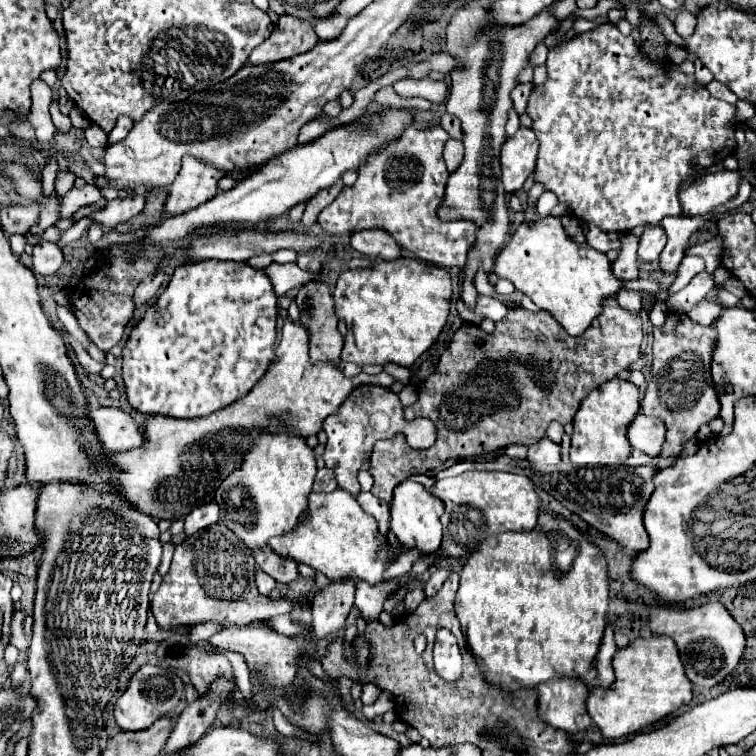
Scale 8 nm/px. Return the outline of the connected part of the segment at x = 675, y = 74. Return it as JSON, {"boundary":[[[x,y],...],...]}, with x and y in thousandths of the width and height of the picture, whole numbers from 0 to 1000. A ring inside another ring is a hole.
{"boundary":[[[803,29],[795,32],[787,40],[763,45],[758,53],[747,56],[745,61],[729,63],[726,77],[724,77],[724,106],[716,114],[708,114],[697,146],[700,156],[705,159],[705,175],[710,177],[713,185],[713,206],[710,206],[710,222],[708,222],[708,241],[716,241],[721,251],[729,251],[742,270],[753,272],[753,280],[763,286],[766,291],[776,296],[787,296],[798,307],[832,307],[840,299],[858,299],[858,296],[872,296],[880,286],[898,286],[898,243],[917,230],[914,212],[922,212],[925,220],[935,222],[940,217],[954,214],[956,209],[967,206],[975,196],[972,185],[972,140],[962,138],[956,132],[948,132],[938,127],[935,116],[927,114],[919,101],[903,98],[896,93],[896,85],[880,77],[880,85],[864,82],[856,77],[856,71],[848,66],[848,58],[837,48],[824,48],[813,32]]]}

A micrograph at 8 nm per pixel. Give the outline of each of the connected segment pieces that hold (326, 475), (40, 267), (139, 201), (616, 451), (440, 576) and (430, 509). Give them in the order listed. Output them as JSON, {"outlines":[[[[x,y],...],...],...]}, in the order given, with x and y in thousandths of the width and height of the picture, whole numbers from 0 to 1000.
{"outlines":[[[[425,619],[417,630],[414,648],[417,651],[438,651],[443,646],[446,646],[446,635],[443,635],[443,627],[438,624],[438,619]]],[[[54,320],[44,328],[44,354],[49,362],[70,365],[75,362],[81,349],[83,349],[83,336],[75,323]]],[[[179,257],[179,259],[168,259],[168,262],[155,262],[142,267],[139,278],[126,280],[126,294],[142,299],[142,302],[152,302],[160,294],[168,294],[171,288],[181,286],[192,272],[192,259],[189,257]]],[[[811,500],[792,513],[787,513],[766,537],[766,545],[758,556],[755,574],[755,611],[766,616],[776,614],[798,614],[798,616],[819,616],[832,606],[835,590],[829,585],[827,569],[837,550],[845,548],[845,516],[832,503]]],[[[578,751],[578,754],[570,759],[570,765],[567,765],[565,772],[562,772],[562,786],[565,786],[565,791],[570,791],[570,788],[578,786],[578,780],[586,775],[586,770],[591,767],[591,762],[594,762],[594,754],[589,754],[589,751]]],[[[536,635],[522,646],[517,664],[517,704],[525,709],[533,728],[554,728],[557,733],[573,733],[583,725],[583,680],[586,664],[573,656],[567,648],[557,646],[557,640]]]]}

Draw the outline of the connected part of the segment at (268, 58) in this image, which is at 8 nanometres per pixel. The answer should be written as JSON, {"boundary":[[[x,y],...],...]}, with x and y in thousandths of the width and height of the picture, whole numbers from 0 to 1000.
{"boundary":[[[372,21],[358,48],[337,63],[327,85],[361,85],[409,69],[422,56],[414,32],[390,21]]]}

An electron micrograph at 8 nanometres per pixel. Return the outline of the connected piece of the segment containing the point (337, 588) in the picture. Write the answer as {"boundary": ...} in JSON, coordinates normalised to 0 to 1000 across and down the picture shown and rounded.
{"boundary":[[[448,767],[438,770],[427,780],[422,780],[411,796],[414,810],[414,841],[433,844],[435,839],[448,836],[456,828],[456,820],[467,804],[470,788],[470,770],[467,767]]]}

